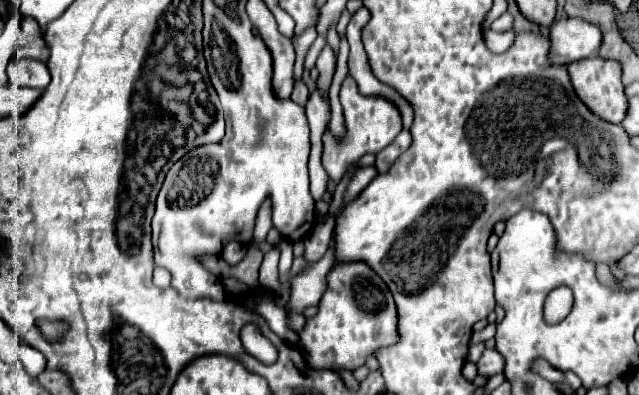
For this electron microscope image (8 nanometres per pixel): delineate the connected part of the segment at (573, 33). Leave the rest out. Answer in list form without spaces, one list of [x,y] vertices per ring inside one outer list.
[[[565,18],[551,26],[549,30],[549,62],[551,64],[569,64],[581,58],[597,56],[601,44],[601,32],[597,26],[579,20]]]

